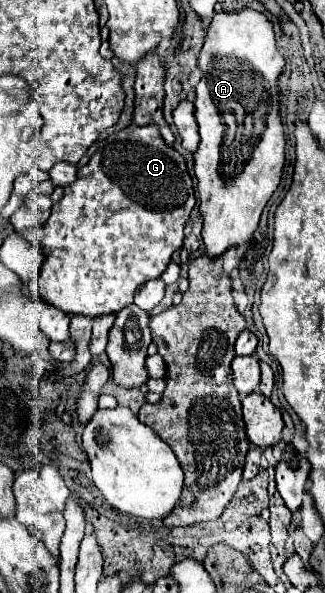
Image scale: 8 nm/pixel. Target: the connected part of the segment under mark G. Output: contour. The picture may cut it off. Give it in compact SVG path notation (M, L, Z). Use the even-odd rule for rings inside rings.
M148 123L148 125L142 125L142 127L130 127L130 129L124 129L124 131L118 131L118 133L112 133L108 135L106 139L98 141L98 147L94 151L94 155L90 157L90 161L78 169L78 179L70 185L64 187L64 197L52 205L52 213L50 213L50 219L48 223L42 227L42 229L32 229L32 231L24 231L22 237L28 239L30 243L38 245L44 249L44 255L46 255L46 261L44 261L44 269L40 273L40 287L42 287L42 293L40 293L40 299L44 299L46 303L58 307L64 313L70 313L70 315L86 315L86 317L98 317L98 315L108 315L108 313L118 313L120 309L128 307L134 299L134 293L150 279L158 279L164 269L168 267L170 263L170 257L176 249L182 247L182 241L184 241L184 225L190 217L190 211L194 207L196 199L194 199L194 189L192 189L192 179L186 171L186 161L184 157L168 147L164 143L164 139L160 137L158 133L158 125L154 123Z

